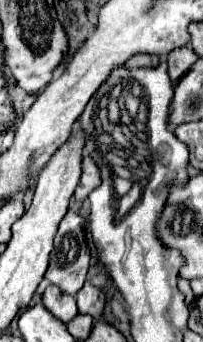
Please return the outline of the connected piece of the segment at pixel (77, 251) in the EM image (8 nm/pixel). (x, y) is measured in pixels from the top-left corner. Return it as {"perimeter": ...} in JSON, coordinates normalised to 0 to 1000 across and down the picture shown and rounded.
{"perimeter":[[[340,617],[291,652],[222,816],[330,863],[369,863],[438,787],[438,722],[419,705],[419,640]]]}

